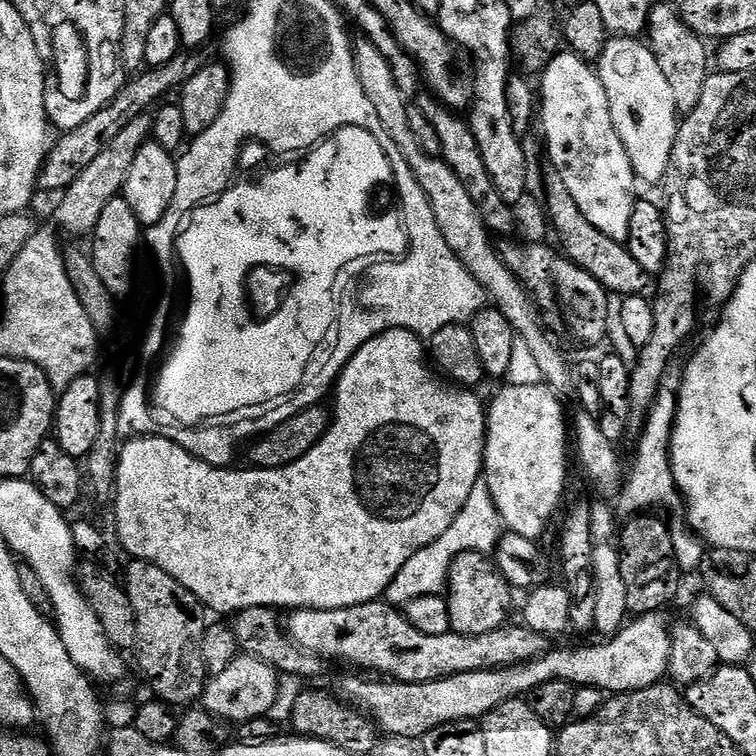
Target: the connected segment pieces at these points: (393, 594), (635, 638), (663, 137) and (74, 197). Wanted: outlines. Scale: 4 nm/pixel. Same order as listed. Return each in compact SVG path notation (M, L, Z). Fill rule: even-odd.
M487 483L476 484L470 498L466 498L466 506L462 506L458 518L454 518L450 530L446 530L442 538L430 542L430 546L418 550L418 554L414 554L414 558L410 558L410 562L406 562L402 570L398 570L394 582L390 582L386 593L387 603L393 606L407 606L411 600L423 596L441 595L448 588L448 574L456 557L470 552L495 553L505 531L506 525L500 518L500 511Z
M660 612L636 616L615 636L600 642L604 644L592 644L589 648L553 647L525 664L454 674L425 684L401 684L391 678L363 680L360 676L344 676L340 680L339 695L371 720L379 731L381 728L385 737L416 742L438 726L459 720L479 721L502 706L502 702L531 694L546 682L565 680L574 686L599 688L605 694L642 690L661 683L668 671L672 634L670 624L662 617Z
M598 66L598 71L606 90L606 98L610 102L610 118L614 122L614 130L618 130L622 146L626 146L626 154L630 154L637 181L656 184L661 179L661 183L672 165L678 127L678 109L674 93L670 90L670 82L666 82L666 78L636 80L634 74L624 66Z
M145 114L134 118L86 170L75 180L68 189L59 197L60 205L56 208L56 220L72 236L91 237L98 226L98 218L102 218L102 210L111 200L117 199L121 195L124 183L128 177L130 166L138 154L143 144L149 143L154 132L154 120L151 115Z

